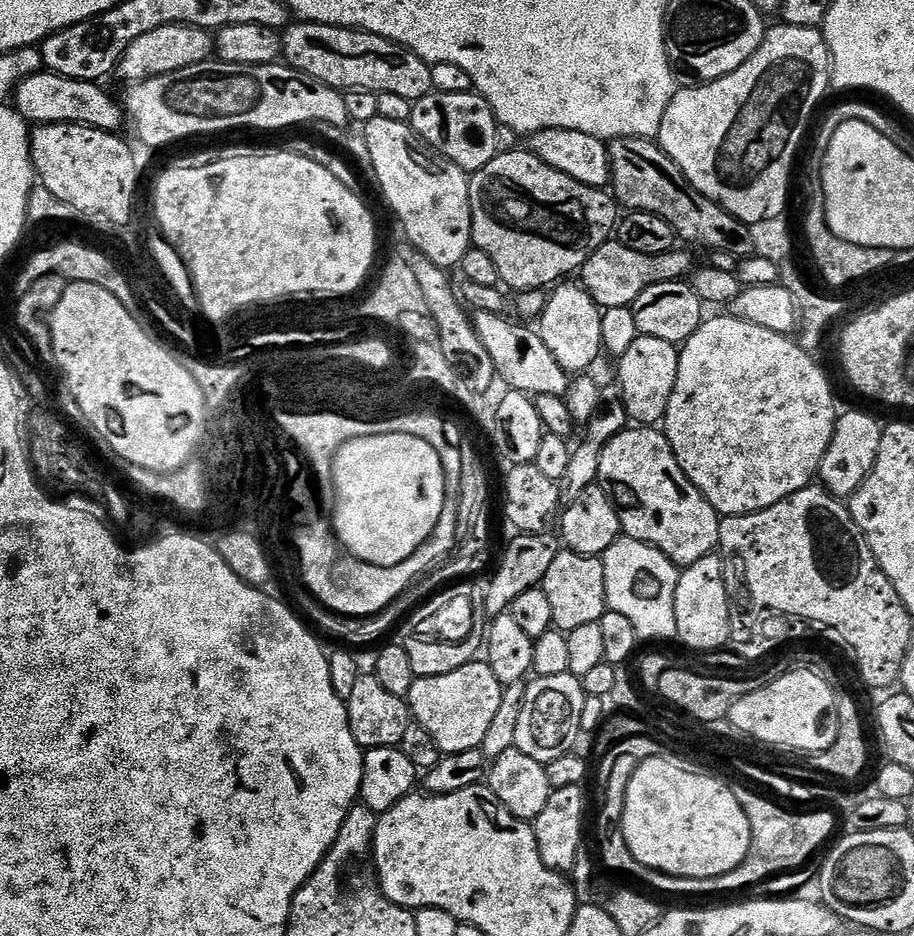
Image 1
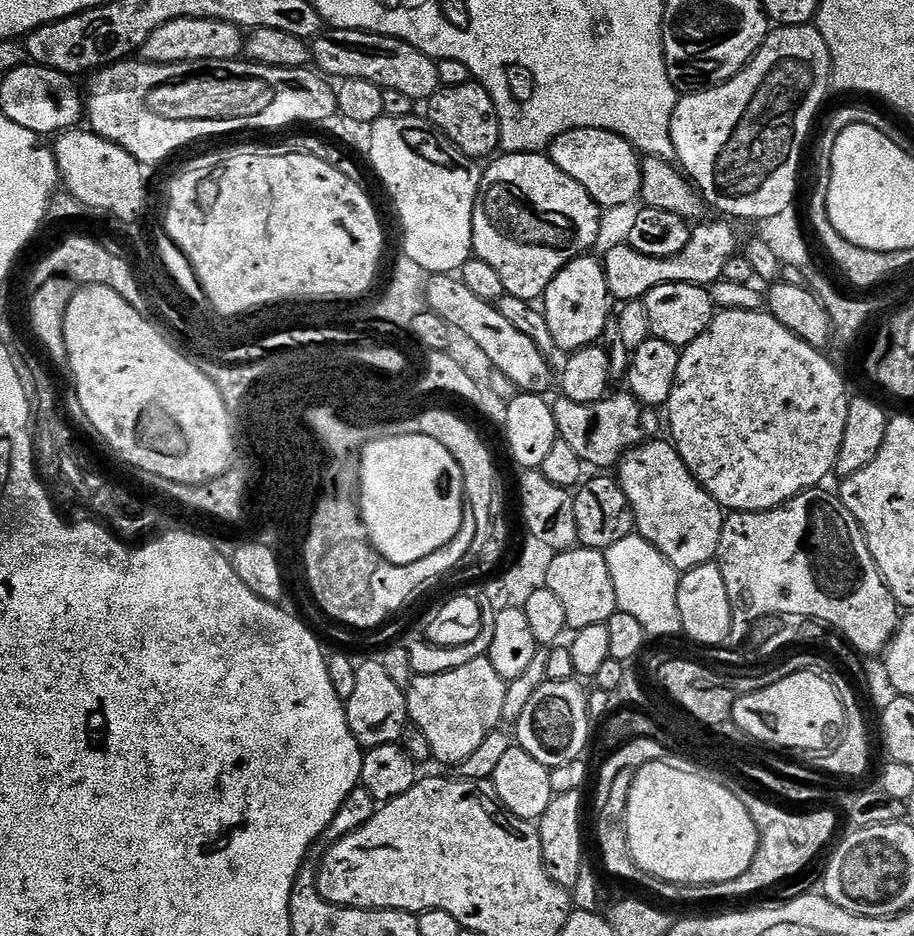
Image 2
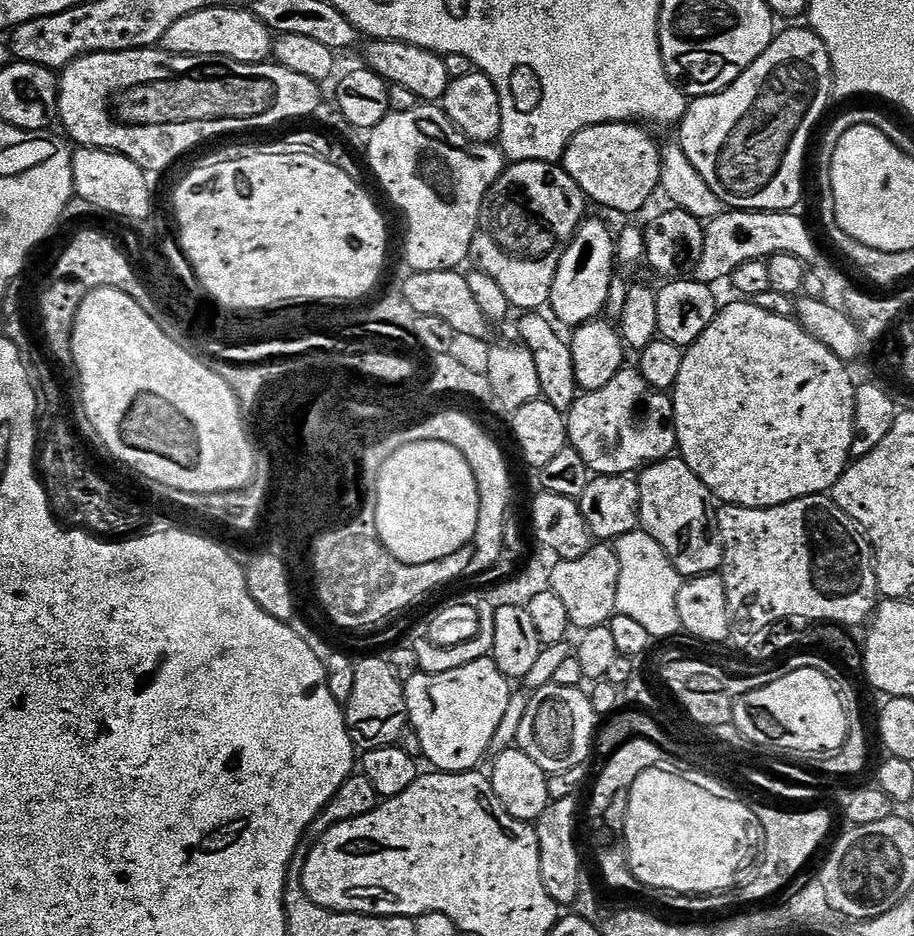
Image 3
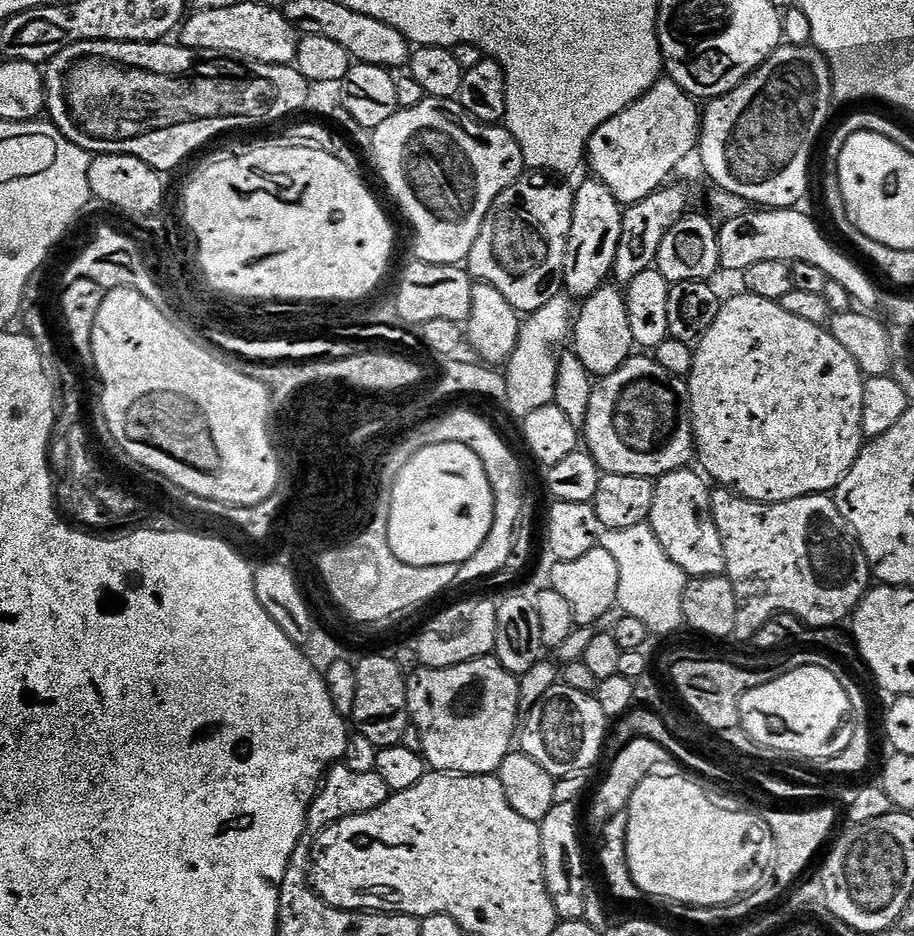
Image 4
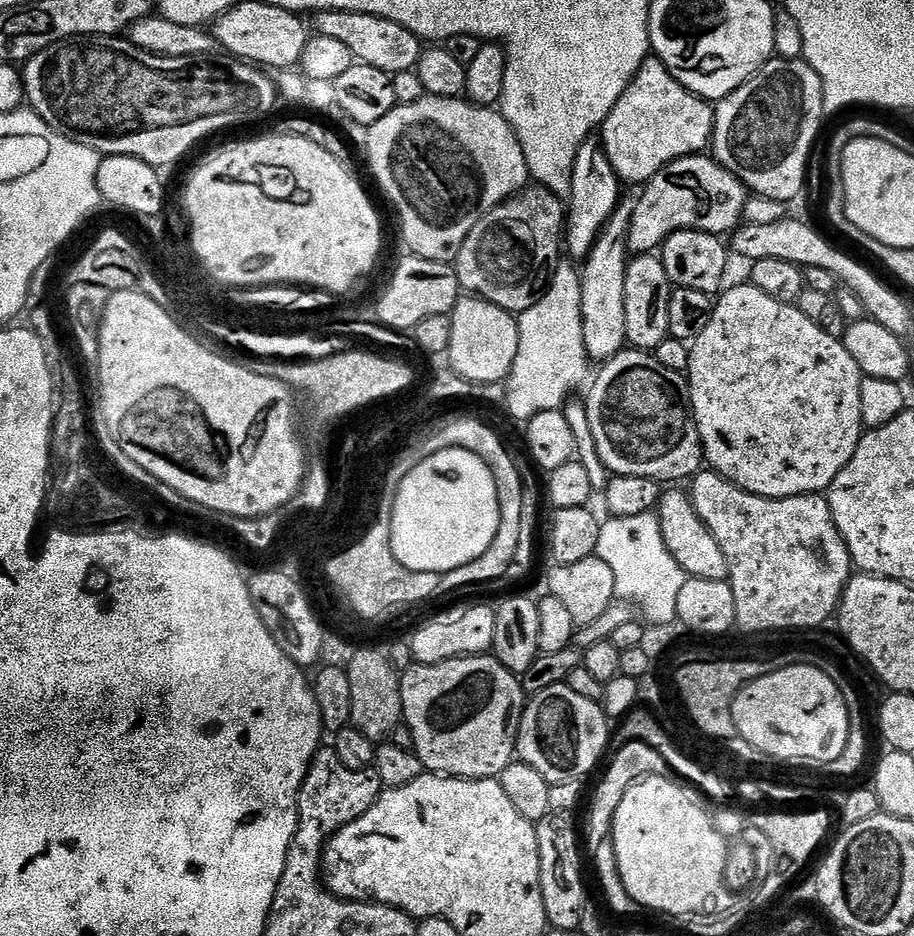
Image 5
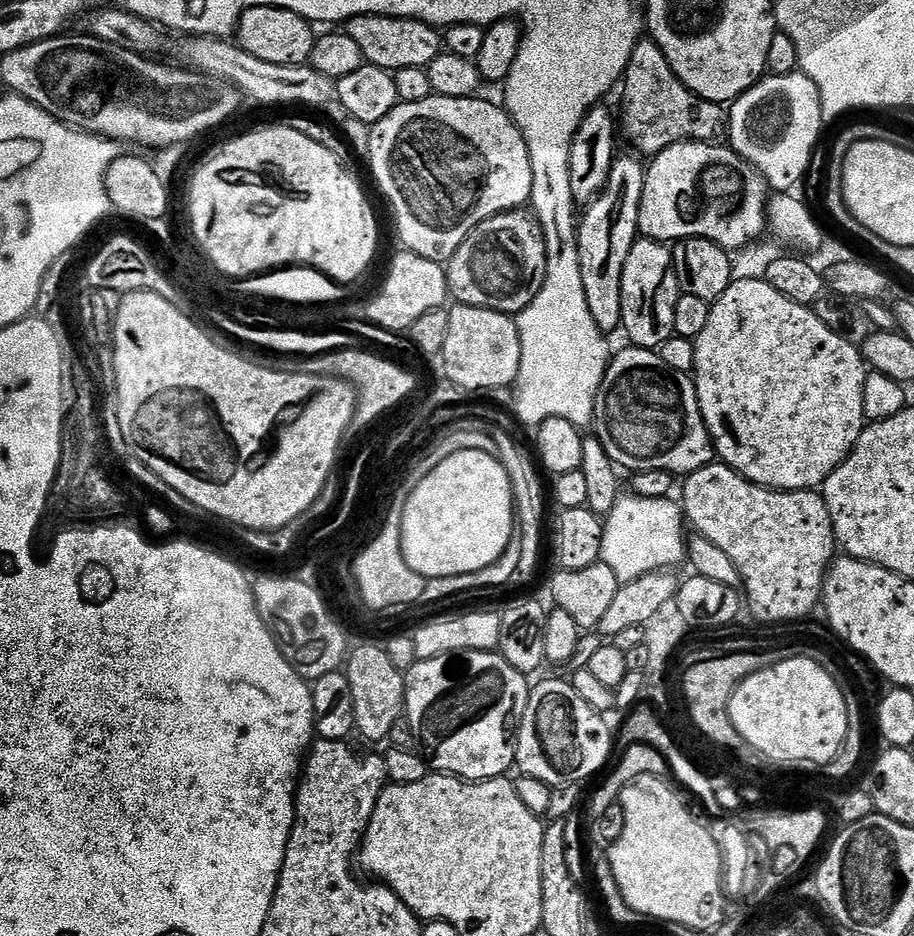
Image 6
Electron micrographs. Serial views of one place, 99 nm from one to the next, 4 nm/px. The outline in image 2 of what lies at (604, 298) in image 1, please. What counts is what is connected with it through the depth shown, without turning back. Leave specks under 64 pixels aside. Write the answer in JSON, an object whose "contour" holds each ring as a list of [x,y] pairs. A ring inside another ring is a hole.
{"contour":[[[723,219],[700,222],[692,228],[692,237],[686,250],[670,258],[654,258],[638,254],[627,242],[620,242],[602,256],[604,273],[608,276],[608,289],[613,298],[620,302],[643,300],[654,286],[667,284],[699,284],[711,286],[721,279],[726,270],[726,262],[737,255],[736,232]]]}

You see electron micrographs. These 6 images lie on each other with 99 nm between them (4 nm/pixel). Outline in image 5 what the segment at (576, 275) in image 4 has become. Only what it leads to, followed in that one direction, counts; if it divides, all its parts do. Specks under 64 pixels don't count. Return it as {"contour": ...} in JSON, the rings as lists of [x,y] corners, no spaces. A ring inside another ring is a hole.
{"contour":[[[596,138],[585,140],[572,167],[572,195],[566,208],[566,252],[573,256],[573,261],[583,262],[588,259],[608,219],[622,203],[620,188],[622,181],[604,152],[603,143]]]}

